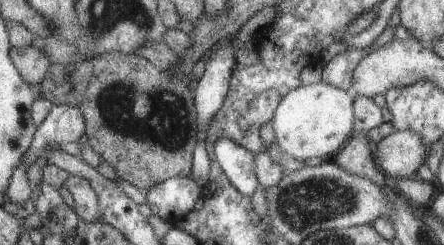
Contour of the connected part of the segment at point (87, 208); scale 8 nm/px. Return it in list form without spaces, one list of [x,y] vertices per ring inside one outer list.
[[[68,175],[63,186],[72,193],[75,213],[80,219],[86,222],[104,221],[100,216],[97,194],[88,180],[78,175]]]

